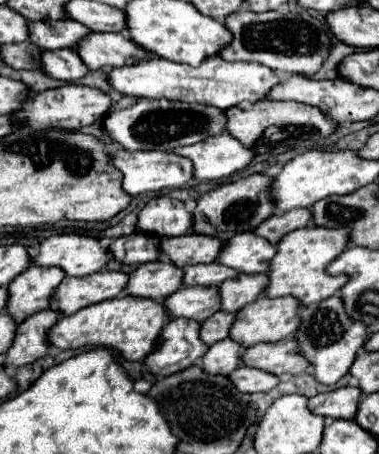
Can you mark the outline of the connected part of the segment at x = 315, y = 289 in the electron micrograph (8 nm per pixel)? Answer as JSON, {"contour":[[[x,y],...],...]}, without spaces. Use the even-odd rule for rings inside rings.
{"contour":[[[305,227],[291,231],[289,235],[283,235],[283,239],[277,243],[277,253],[269,261],[269,283],[265,285],[263,295],[265,297],[283,297],[293,295],[303,307],[309,303],[317,303],[321,299],[327,299],[329,295],[335,295],[335,291],[347,281],[345,275],[329,275],[325,267],[329,261],[333,261],[349,241],[347,229],[325,229],[325,227]]]}

